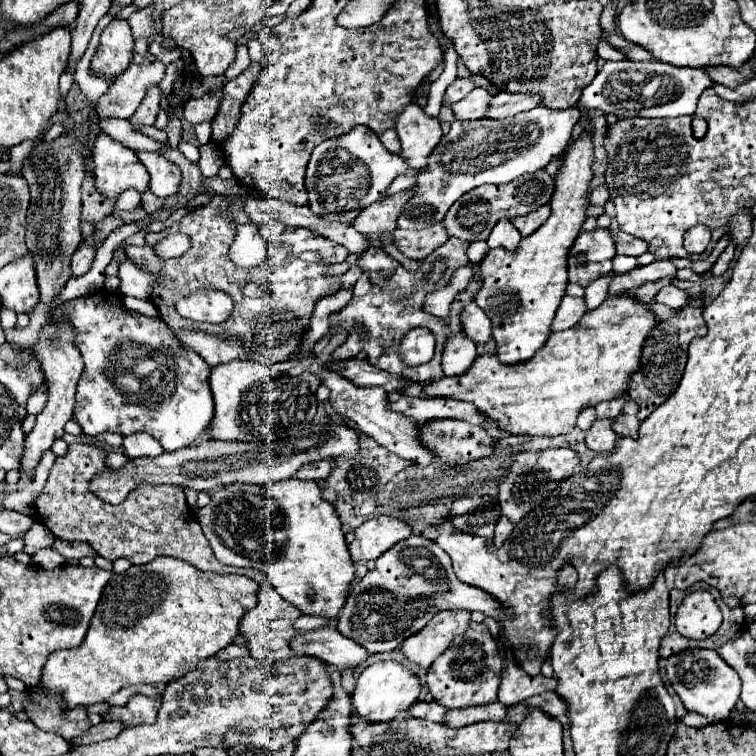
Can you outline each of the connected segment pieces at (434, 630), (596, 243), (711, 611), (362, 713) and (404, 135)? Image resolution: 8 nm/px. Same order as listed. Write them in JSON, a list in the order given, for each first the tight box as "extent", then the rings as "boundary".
[{"extent":[400,611,468,669],"boundary":[[[468,611],[436,613],[436,617],[432,617],[432,621],[428,621],[420,633],[408,637],[400,649],[410,663],[428,669],[434,659],[448,649],[450,641],[466,631],[468,621]]]},{"extent":[568,227,616,287],"boundary":[[[596,227],[594,231],[580,233],[568,253],[568,281],[576,283],[580,287],[588,287],[592,281],[612,273],[614,255],[616,255],[616,245],[614,245],[614,237],[610,235],[608,229]]]},{"extent":[676,591,723,639],"boundary":[[[708,591],[688,593],[676,611],[676,629],[688,639],[706,639],[716,633],[723,620],[718,603]]]},{"extent":[352,661,420,723],"boundary":[[[378,661],[368,665],[360,673],[358,683],[352,691],[352,705],[360,719],[366,719],[372,723],[386,723],[386,721],[392,721],[400,711],[410,709],[410,705],[416,703],[418,693],[420,693],[420,683],[410,669],[406,669],[396,661]]]},{"extent":[396,103,442,171],"boundary":[[[408,103],[402,109],[396,121],[396,133],[402,143],[402,155],[408,161],[408,167],[420,171],[426,167],[426,157],[442,139],[440,123],[434,117],[428,117],[418,103]]]}]

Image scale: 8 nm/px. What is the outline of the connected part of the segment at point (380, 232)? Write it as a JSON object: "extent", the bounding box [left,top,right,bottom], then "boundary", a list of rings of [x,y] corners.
{"extent":[352,191,418,271],"boundary":[[[400,191],[396,195],[384,197],[382,201],[376,201],[372,205],[368,205],[368,209],[362,209],[360,215],[356,217],[356,221],[352,221],[352,225],[356,227],[356,231],[360,231],[364,235],[370,235],[374,239],[380,239],[384,251],[390,257],[404,263],[406,269],[416,271],[418,263],[404,257],[402,253],[398,253],[398,249],[392,245],[392,235],[390,235],[390,231],[396,229],[396,219],[398,219],[398,215],[400,215],[408,197],[410,197],[410,191]]]}

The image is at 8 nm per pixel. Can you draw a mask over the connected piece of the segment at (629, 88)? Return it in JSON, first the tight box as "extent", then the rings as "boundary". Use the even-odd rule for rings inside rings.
{"extent":[576,59,712,119],"boundary":[[[630,59],[606,61],[594,81],[584,87],[576,109],[600,109],[618,119],[626,117],[680,117],[692,115],[700,93],[712,85],[712,79],[700,69],[682,69],[668,63],[636,63]],[[670,71],[670,73],[658,73]]]}

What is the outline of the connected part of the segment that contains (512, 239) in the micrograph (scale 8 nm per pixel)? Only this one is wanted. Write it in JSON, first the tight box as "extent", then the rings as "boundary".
{"extent":[488,219,522,253],"boundary":[[[500,219],[496,223],[496,227],[492,229],[490,237],[488,237],[488,247],[490,249],[492,247],[504,247],[506,251],[514,253],[518,249],[518,245],[520,245],[520,239],[522,239],[520,231],[508,219]]]}

